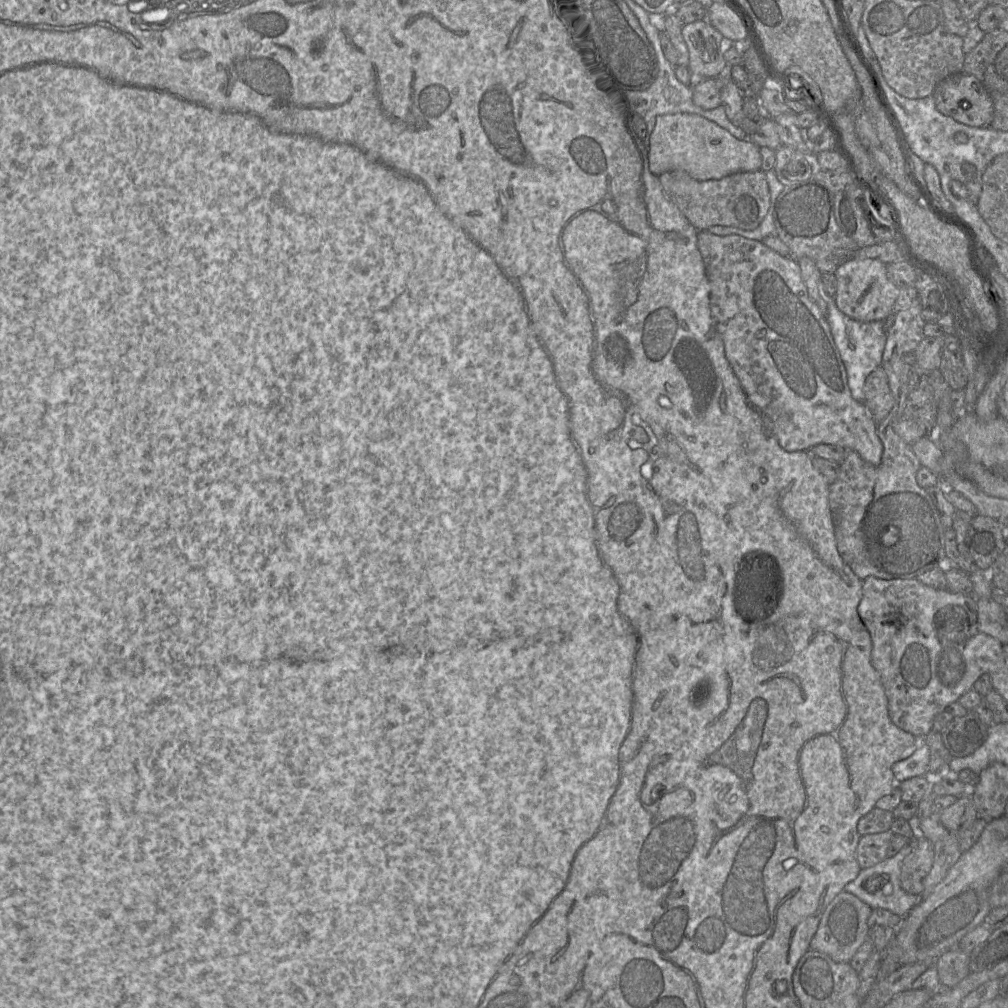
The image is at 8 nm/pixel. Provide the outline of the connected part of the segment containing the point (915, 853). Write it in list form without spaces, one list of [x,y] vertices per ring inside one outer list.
[[[923,837],[911,839],[908,844],[912,849],[901,865],[900,886],[909,894],[922,896],[923,880],[933,865],[933,843]]]

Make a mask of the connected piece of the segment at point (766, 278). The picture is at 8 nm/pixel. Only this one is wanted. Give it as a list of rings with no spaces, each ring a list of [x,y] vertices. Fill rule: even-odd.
[[[707,230],[698,231],[697,245],[703,259],[706,275],[710,285],[709,305],[716,329],[721,335],[725,353],[736,374],[747,398],[769,419],[773,433],[782,449],[787,452],[809,451],[819,444],[839,445],[856,451],[862,459],[878,465],[881,462],[883,445],[877,434],[877,424],[862,402],[856,401],[851,394],[845,365],[832,336],[827,315],[824,315],[814,301],[809,297],[805,283],[801,277],[798,261],[784,257],[763,244],[762,241],[744,238],[731,234],[718,236]]]

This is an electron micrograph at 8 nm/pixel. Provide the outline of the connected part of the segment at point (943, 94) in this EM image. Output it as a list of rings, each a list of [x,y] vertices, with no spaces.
[[[964,71],[949,75],[938,83],[933,96],[943,115],[967,126],[990,127],[993,101],[975,76]]]

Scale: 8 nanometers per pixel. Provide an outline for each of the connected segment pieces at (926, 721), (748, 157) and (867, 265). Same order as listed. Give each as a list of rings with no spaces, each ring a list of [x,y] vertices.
[[[867,577],[862,583],[862,595],[857,608],[860,620],[866,627],[871,640],[872,666],[879,674],[887,701],[888,713],[892,722],[915,738],[924,738],[932,731],[934,718],[953,702],[973,688],[975,681],[985,673],[993,673],[1003,668],[1003,644],[996,638],[981,632],[977,624],[977,599],[972,595],[953,593],[948,589],[939,590],[921,583],[917,578],[884,580]]]
[[[676,113],[656,117],[655,127],[649,136],[649,170],[659,177],[673,170],[685,171],[692,178],[705,181],[761,169],[759,146],[741,141],[715,122],[697,114]]]
[[[852,258],[835,271],[837,290],[835,301],[838,309],[848,317],[860,322],[884,321],[893,314],[900,289],[887,273],[887,264],[876,259]]]

